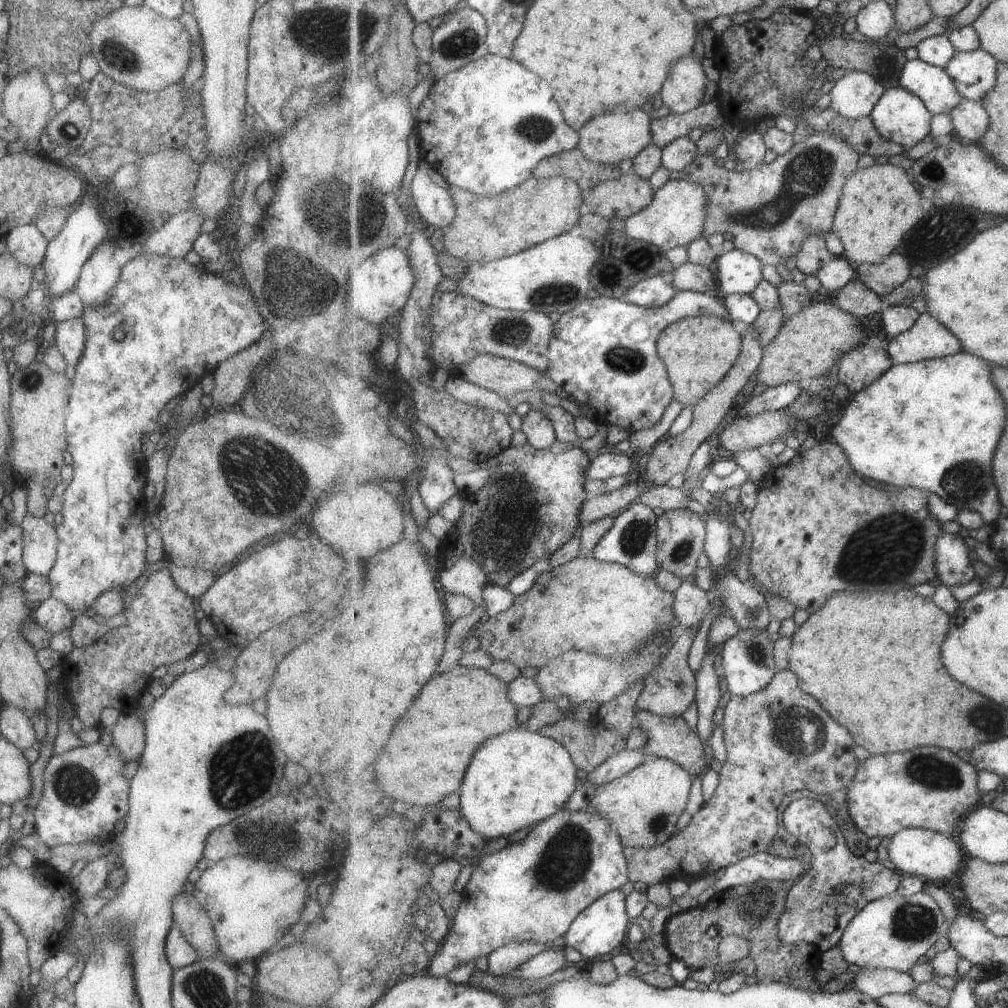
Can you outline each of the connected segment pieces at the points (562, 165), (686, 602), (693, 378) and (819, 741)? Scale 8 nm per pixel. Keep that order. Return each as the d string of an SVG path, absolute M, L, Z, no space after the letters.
M580 147L560 152L551 158L544 158L537 164L532 174L539 179L558 176L573 179L585 193L601 182L617 179L622 175L618 165L592 161L583 154Z
M687 579L680 584L675 595L676 605L673 610L676 611L677 621L683 628L700 627L710 610L709 592L701 590L692 580Z
M696 316L678 320L661 333L658 350L668 364L674 398L684 407L694 408L724 380L736 365L742 336L729 320L719 316Z
M787 668L780 670L773 680L763 689L748 697L741 695L731 695L731 699L724 708L724 717L722 720L724 727L724 739L727 747L728 757L723 763L720 770L721 780L719 780L719 788L715 790L715 794L701 807L699 812L692 815L692 819L687 826L679 828L669 840L661 845L653 846L653 848L645 847L625 847L625 856L628 859L629 876L632 882L637 880L646 884L646 886L653 886L655 884L666 883L683 880L690 882L693 878L713 875L719 868L727 868L741 862L744 858L757 854L761 851L767 851L773 844L773 838L777 836L779 829L778 810L780 809L781 802L785 800L791 793L797 791L811 792L815 794L831 794L835 791L843 790L853 782L857 771L860 769L859 760L855 756L855 739L853 738L852 731L846 726L843 726L836 718L833 718L825 707L813 696L809 696L801 687L799 676Z

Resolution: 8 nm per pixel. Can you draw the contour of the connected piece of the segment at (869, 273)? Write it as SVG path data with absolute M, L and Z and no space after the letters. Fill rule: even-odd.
M895 252L881 264L856 265L857 277L871 290L884 297L909 280L911 265L901 254Z

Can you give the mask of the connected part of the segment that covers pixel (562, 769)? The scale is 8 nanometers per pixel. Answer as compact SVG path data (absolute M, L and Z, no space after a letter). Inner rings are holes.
M520 726L489 738L489 742L485 742L485 746L473 754L473 762L469 764L460 788L459 807L473 830L489 840L505 838L523 828L535 828L547 818L560 813L571 794L581 788L577 784L577 770L579 766L561 742Z

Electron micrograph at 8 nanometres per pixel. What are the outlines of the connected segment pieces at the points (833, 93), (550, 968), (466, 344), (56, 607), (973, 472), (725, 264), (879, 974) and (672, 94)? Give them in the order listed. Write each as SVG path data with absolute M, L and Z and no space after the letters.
M847 71L843 77L835 81L834 86L830 90L830 108L833 108L837 114L845 116L845 118L859 119L870 114L875 110L877 103L884 97L884 84L879 79L873 78L872 74L865 71Z
M551 948L551 950L545 950L545 952L534 956L531 960L524 962L519 968L509 972L507 977L539 980L549 974L553 974L555 971L561 970L567 964L569 963L567 962L567 956L563 953L563 949Z
M458 291L439 292L433 297L433 344L429 355L435 365L442 364L449 376L459 376L459 365L464 365L479 354L495 354L528 364L541 372L549 368L549 345L556 322L549 314L535 311L501 309Z
M49 597L32 607L32 619L50 635L63 632L71 626L73 613L61 600Z
M963 350L960 353L945 358L923 360L914 363L901 363L898 365L894 364L891 370L883 374L877 382L869 384L863 392L850 395L843 415L832 428L831 438L845 450L845 454L849 456L849 460L851 460L857 474L866 476L877 482L886 482L886 484L898 486L901 489L906 488L909 491L912 487L917 487L925 491L934 492L941 496L943 500L949 502L949 504L957 506L959 510L978 512L985 518L985 523L990 525L1001 514L1001 502L997 500L997 486L993 482L991 460L993 460L995 446L997 446L997 442L1001 438L1003 426L1005 426L1005 406L1003 406L1003 398L999 396L997 388L991 382L991 368L989 368L989 364L985 360L981 360L981 358L977 358L977 356L973 356L973 354L969 354L969 352Z
M741 249L725 251L714 265L718 281L717 291L722 296L731 294L752 295L763 282L763 265L755 254Z
M862 969L854 978L855 989L879 999L889 993L912 993L921 982L916 982L908 972L895 969Z
M691 54L673 66L672 73L659 94L663 104L673 113L687 114L703 104L709 79L703 62L703 58Z

